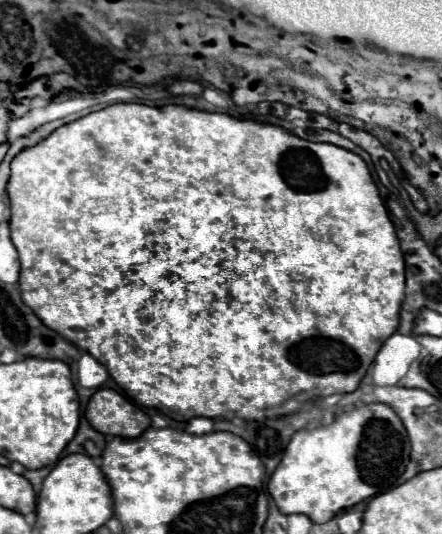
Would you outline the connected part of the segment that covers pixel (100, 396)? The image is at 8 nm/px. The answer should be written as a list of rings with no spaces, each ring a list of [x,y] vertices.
[[[99,388],[91,396],[85,416],[97,432],[121,438],[137,438],[151,426],[151,418],[139,406],[109,388]]]

